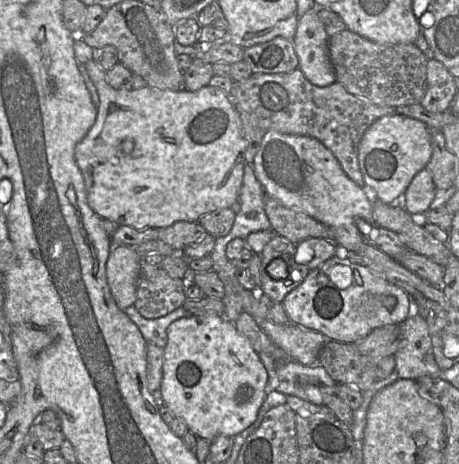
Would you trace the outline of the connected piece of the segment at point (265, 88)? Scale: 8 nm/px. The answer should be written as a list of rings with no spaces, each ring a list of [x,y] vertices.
[[[299,68],[289,73],[252,74],[244,81],[234,82],[229,97],[237,112],[254,115],[258,125],[265,130],[319,140],[335,155],[347,176],[360,187],[365,186],[358,161],[361,139],[377,119],[397,113],[395,107],[379,106],[349,93],[336,81],[325,87],[315,86]]]

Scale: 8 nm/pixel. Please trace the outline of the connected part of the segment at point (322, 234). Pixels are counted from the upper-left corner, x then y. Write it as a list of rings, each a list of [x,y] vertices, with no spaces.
[[[265,194],[264,208],[275,234],[296,244],[307,238],[334,241],[333,231],[309,215],[285,207],[280,201]]]

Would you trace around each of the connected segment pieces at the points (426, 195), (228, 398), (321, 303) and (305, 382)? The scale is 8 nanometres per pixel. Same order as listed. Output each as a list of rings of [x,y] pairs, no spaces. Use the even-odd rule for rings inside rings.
[[[427,168],[419,171],[404,194],[404,208],[411,215],[424,214],[429,210],[437,189]]]
[[[189,315],[172,322],[167,336],[161,393],[175,417],[184,421],[196,437],[210,442],[220,435],[234,437],[251,426],[267,395],[269,376],[258,353],[235,324],[221,315]]]
[[[338,246],[337,255],[310,270],[304,281],[289,292],[281,304],[292,324],[318,331],[333,341],[344,343],[355,343],[374,329],[388,324],[399,325],[410,315],[410,295],[404,289],[388,283],[367,266],[350,261],[347,253],[338,252]]]
[[[297,361],[278,363],[277,379],[276,391],[287,396],[297,396],[316,405],[326,405],[327,399],[336,395],[338,386],[338,383],[319,363],[314,365],[303,365]]]

